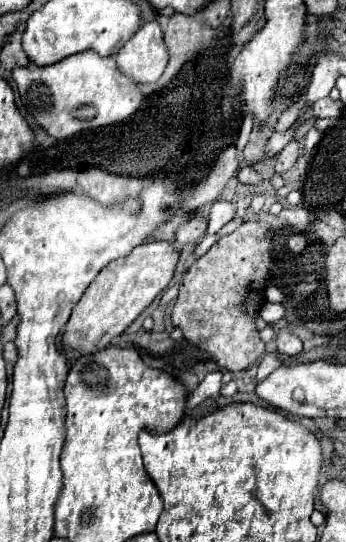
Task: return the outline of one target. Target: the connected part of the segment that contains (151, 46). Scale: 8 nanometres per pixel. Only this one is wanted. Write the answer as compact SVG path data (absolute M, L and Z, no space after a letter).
M158 21L144 23L132 39L116 53L116 67L120 73L126 73L140 89L154 85L168 61L168 51L162 39Z

